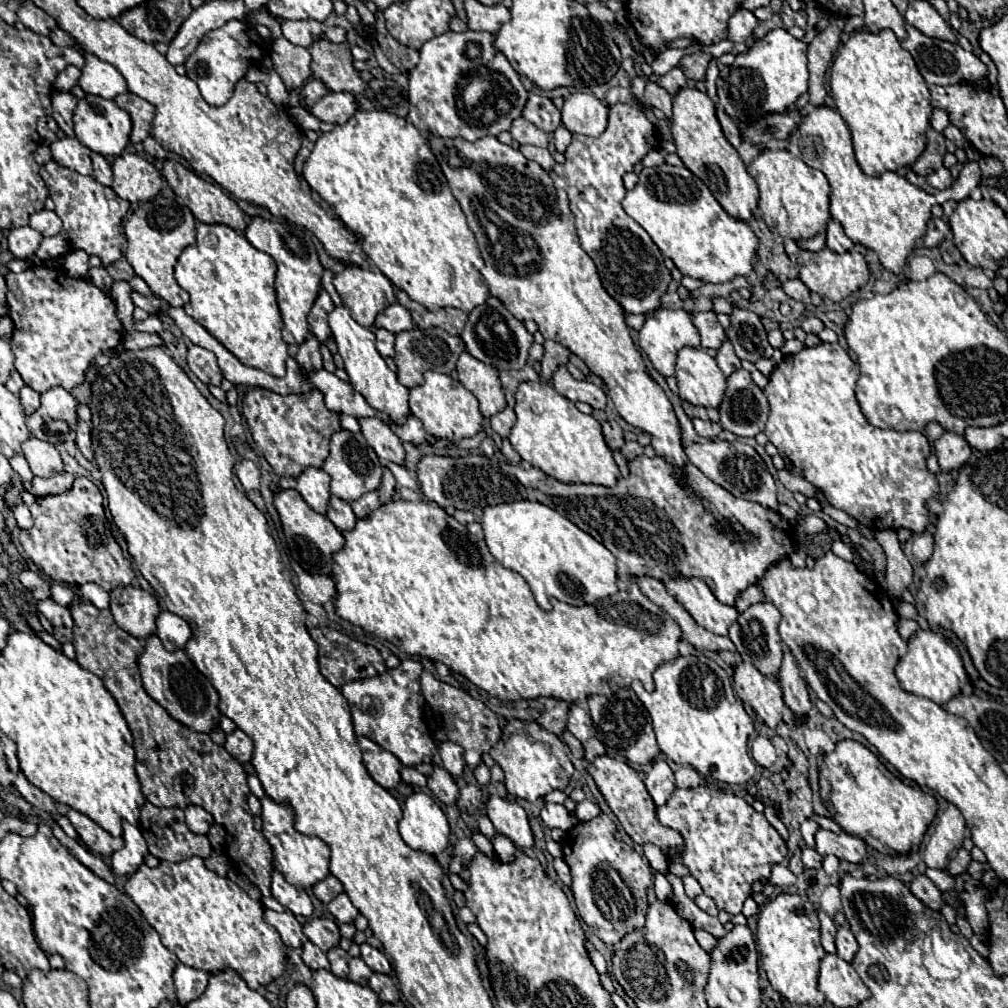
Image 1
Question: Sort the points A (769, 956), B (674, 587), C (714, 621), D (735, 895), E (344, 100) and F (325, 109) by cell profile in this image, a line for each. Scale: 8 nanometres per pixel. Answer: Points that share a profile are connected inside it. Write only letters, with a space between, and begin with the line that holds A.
A
B C
D
E F

